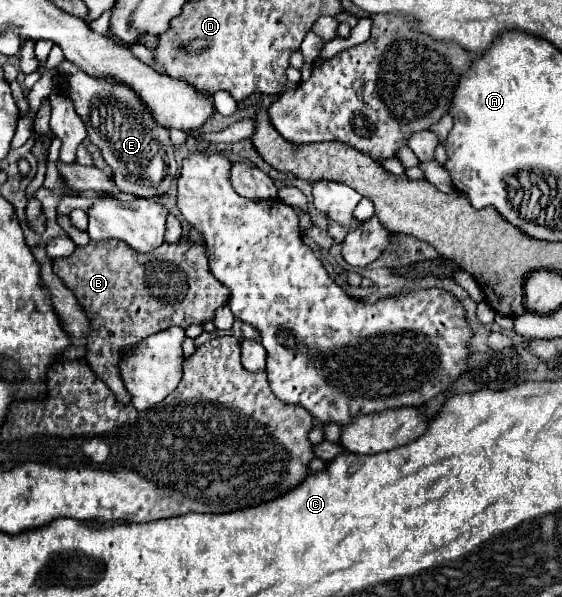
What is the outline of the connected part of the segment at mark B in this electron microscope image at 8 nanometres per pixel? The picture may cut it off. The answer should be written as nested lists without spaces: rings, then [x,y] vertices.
[[[180,238],[174,244],[164,242],[150,254],[138,254],[120,240],[90,240],[70,256],[52,260],[52,270],[74,292],[90,320],[86,362],[124,404],[130,404],[130,394],[122,388],[118,360],[126,348],[170,326],[206,324],[214,318],[216,308],[230,300],[230,290],[210,274],[206,244],[190,242],[188,238]]]

